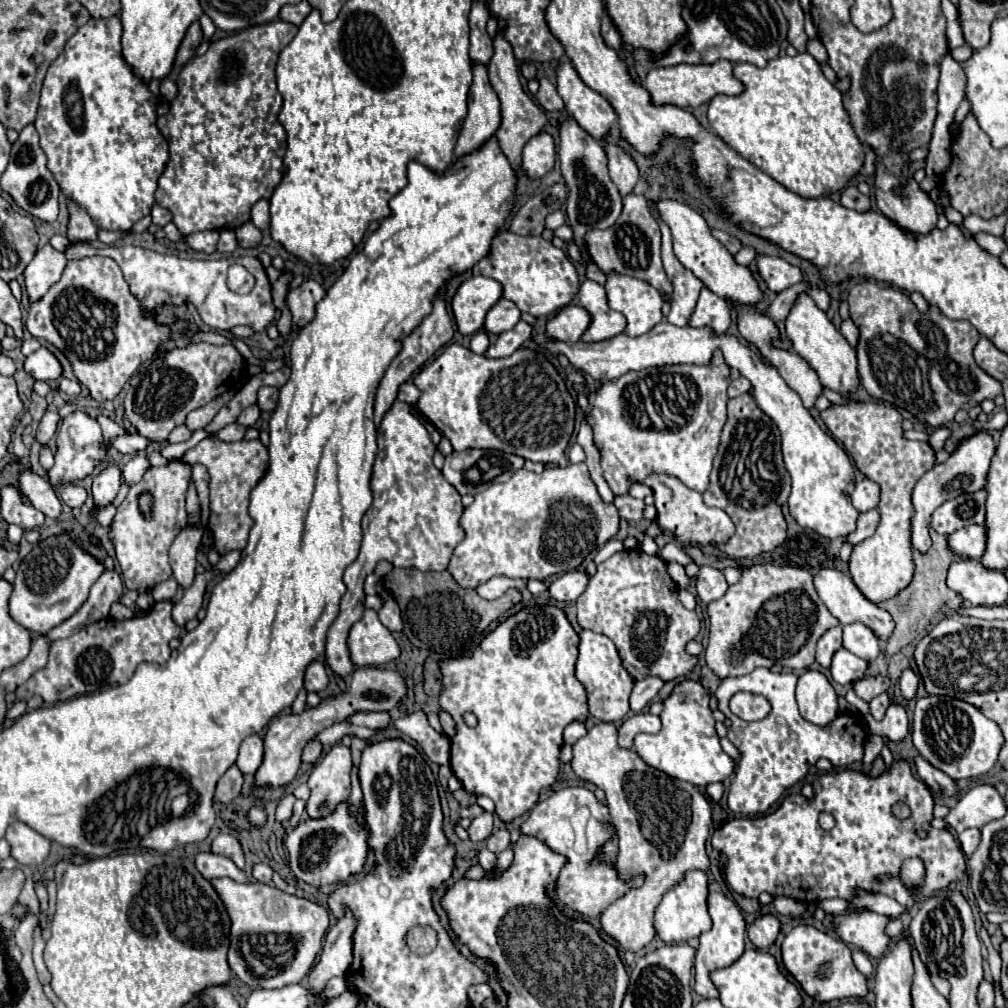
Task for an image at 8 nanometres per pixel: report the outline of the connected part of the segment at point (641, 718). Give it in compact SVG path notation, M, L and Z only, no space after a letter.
M636 713L628 717L622 727L618 729L618 745L630 749L632 741L638 733L658 733L660 731L660 717L652 713Z

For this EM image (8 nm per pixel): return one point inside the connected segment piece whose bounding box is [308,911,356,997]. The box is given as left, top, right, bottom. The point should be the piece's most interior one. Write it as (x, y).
(336, 955)

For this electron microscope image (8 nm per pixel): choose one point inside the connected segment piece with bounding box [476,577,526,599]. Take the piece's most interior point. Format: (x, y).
(496, 586)

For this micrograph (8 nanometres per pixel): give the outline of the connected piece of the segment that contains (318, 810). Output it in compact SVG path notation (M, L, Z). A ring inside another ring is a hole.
M342 743L334 745L320 763L314 765L308 787L310 797L306 801L306 813L310 819L328 817L336 805L348 801L350 797L350 771L352 771L352 755L350 749Z

